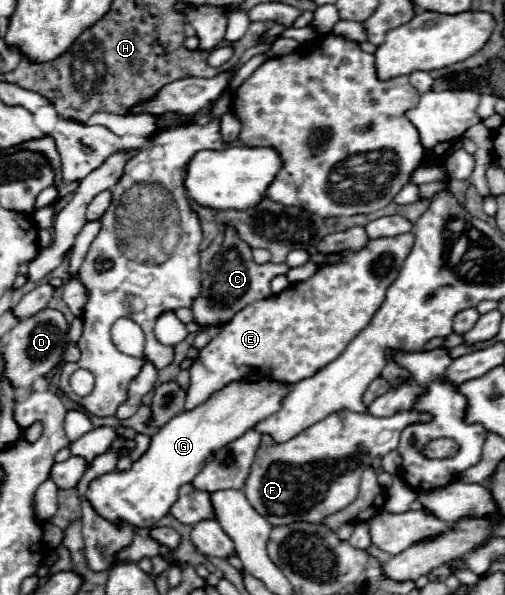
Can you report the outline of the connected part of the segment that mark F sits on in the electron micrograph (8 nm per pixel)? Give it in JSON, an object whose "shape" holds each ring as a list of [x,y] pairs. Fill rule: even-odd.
{"shape":[[[407,410],[389,418],[335,412],[289,442],[265,448],[257,464],[253,464],[243,492],[249,504],[273,526],[293,524],[297,520],[321,522],[357,498],[361,472],[369,468],[375,458],[397,448],[399,434],[407,424],[421,420],[429,420],[429,416]]]}

